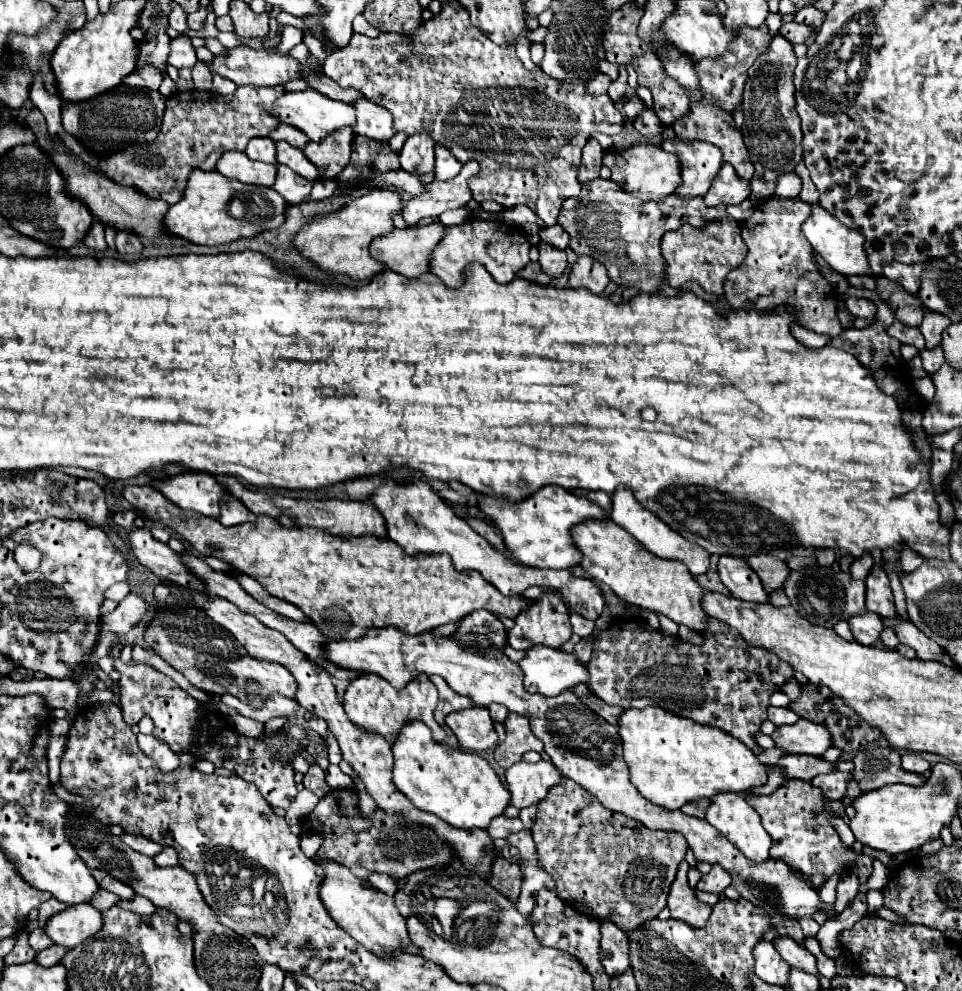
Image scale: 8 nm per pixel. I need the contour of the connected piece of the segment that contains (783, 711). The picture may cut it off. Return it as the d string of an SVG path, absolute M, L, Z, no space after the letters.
M768 708L768 720L772 720L776 726L784 726L784 724L794 724L798 720L798 716L788 710L788 708Z

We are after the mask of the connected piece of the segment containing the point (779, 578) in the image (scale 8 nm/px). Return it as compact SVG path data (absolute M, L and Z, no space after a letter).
M748 556L746 562L758 574L758 578L762 580L762 586L768 594L782 588L784 580L790 574L788 566L782 560L776 560L776 556Z

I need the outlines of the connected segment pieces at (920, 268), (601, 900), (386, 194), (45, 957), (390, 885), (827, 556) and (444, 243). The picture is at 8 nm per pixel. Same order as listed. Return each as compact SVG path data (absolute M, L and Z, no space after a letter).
M894 262L894 264L884 266L884 276L888 280L898 282L908 294L916 294L920 290L922 272L924 272L924 262L918 262L918 264Z
M568 778L540 802L532 838L538 864L554 878L558 898L580 914L616 922L626 934L666 908L676 868L688 850L678 832L648 830L628 816L608 812L596 796Z
M370 190L364 196L348 200L336 212L314 216L310 220L310 224L302 226L296 232L294 246L306 260L314 262L320 270L324 270L330 276L346 274L354 280L368 280L374 274L378 274L380 270L384 270L384 266L370 256L368 246L370 246L372 238L394 230L392 214L402 212L402 208L404 208L404 202L400 200L400 196L396 192Z
M52 944L50 948L46 948L46 950L38 952L38 958L36 958L36 962L44 964L44 966L58 964L58 962L60 962L60 960L66 956L66 952L68 952L68 948L60 946L60 944Z
M370 874L370 876L368 876L368 882L370 882L374 888L378 888L378 890L390 894L390 896L394 896L396 890L398 890L396 882L394 882L388 874Z
M814 548L817 562L824 568L829 568L834 563L835 552L828 548Z
M470 218L458 226L446 226L446 234L442 236L440 244L434 248L430 258L430 272L438 276L448 288L458 288L464 282L464 268L472 262L486 266L492 278L500 284L510 282L516 274L528 264L528 250L530 242L526 240L520 228L508 226L496 220L478 220Z

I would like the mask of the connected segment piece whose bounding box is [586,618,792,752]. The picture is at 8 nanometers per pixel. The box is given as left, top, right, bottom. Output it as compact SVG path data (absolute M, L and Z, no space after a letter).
M618 618L608 628L596 634L594 638L594 650L592 658L588 660L588 688L594 696L604 700L610 706L620 708L646 708L646 706L660 706L664 710L670 710L678 716L690 718L698 724L716 726L734 738L742 740L748 748L754 752L760 750L756 740L752 736L760 730L760 724L766 720L766 708L772 692L776 692L788 678L792 668L782 662L774 652L768 652L766 648L750 646L744 640L740 640L740 632L736 632L732 626L724 624L715 618L708 619L708 634L704 636L702 646L694 646L686 640L674 642L676 638L658 638L666 636L660 630L652 630L644 620L640 618Z

